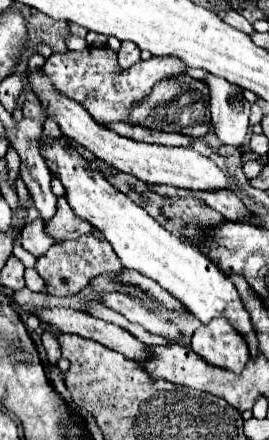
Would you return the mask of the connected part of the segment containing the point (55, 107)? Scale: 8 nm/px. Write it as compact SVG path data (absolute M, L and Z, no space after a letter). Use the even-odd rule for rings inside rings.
M42 70L30 72L28 82L30 82L30 88L38 94L40 104L46 108L46 112L56 116L62 132L66 136L74 138L78 144L82 144L86 150L90 150L94 156L106 160L116 170L132 174L148 184L168 184L168 186L188 188L194 192L228 190L234 194L242 194L242 188L238 184L230 184L228 176L210 158L202 156L194 148L172 148L172 146L158 146L158 144L146 144L146 142L136 142L136 140L124 138L124 136L108 130L106 126L100 126L98 122L94 122L94 118L82 108L82 104L54 92L50 80L46 80Z

